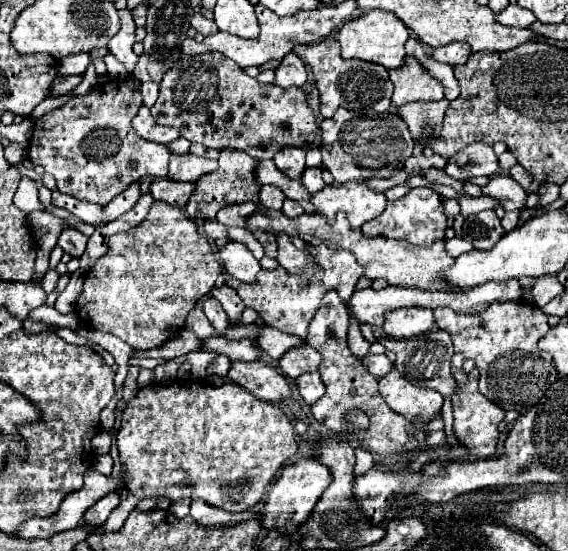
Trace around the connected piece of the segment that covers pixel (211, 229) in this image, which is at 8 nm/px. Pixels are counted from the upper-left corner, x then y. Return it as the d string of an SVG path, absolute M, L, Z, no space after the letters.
M212 220L212 222L204 222L204 224L202 224L202 230L204 230L204 234L210 236L212 240L216 240L216 238L228 238L228 234L226 234L226 226L222 226L222 224L216 222L216 220Z

